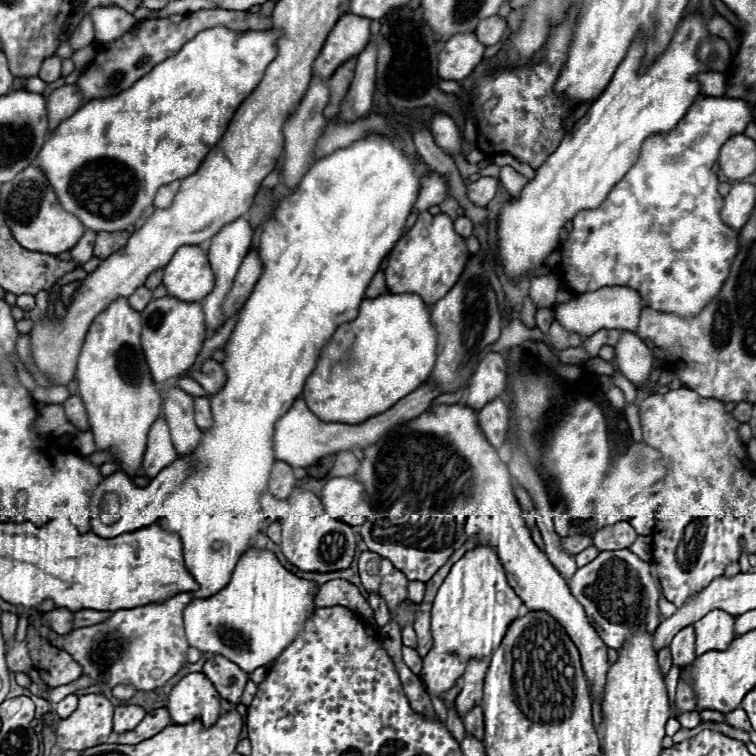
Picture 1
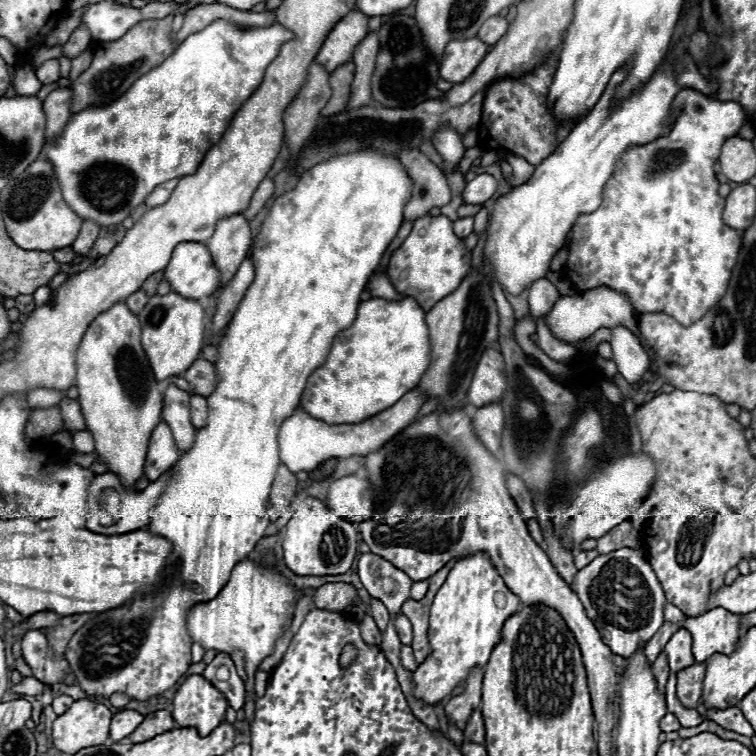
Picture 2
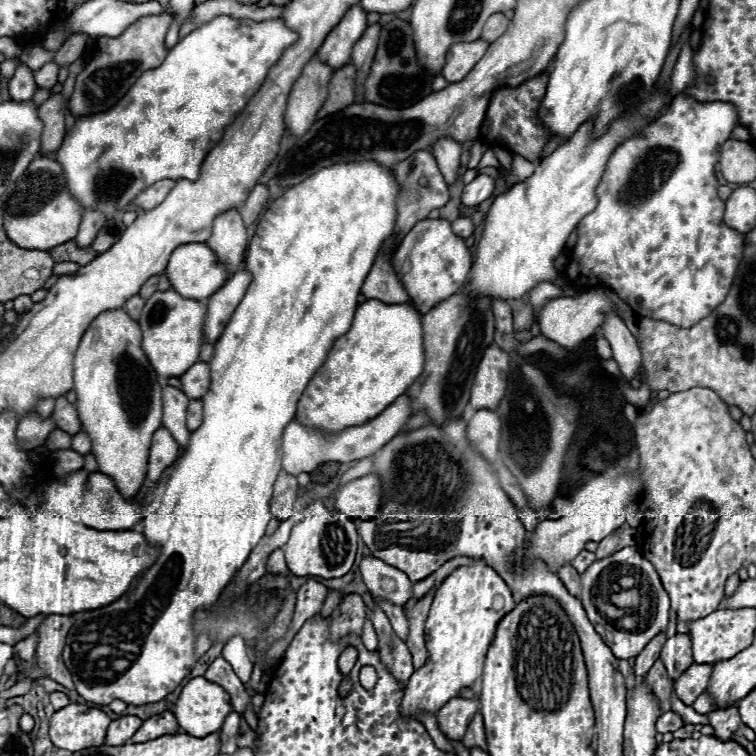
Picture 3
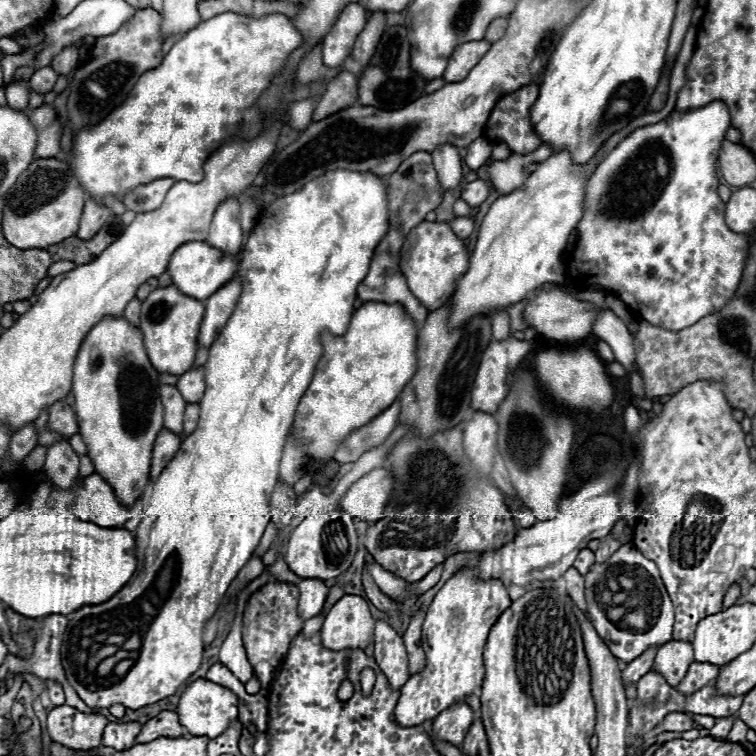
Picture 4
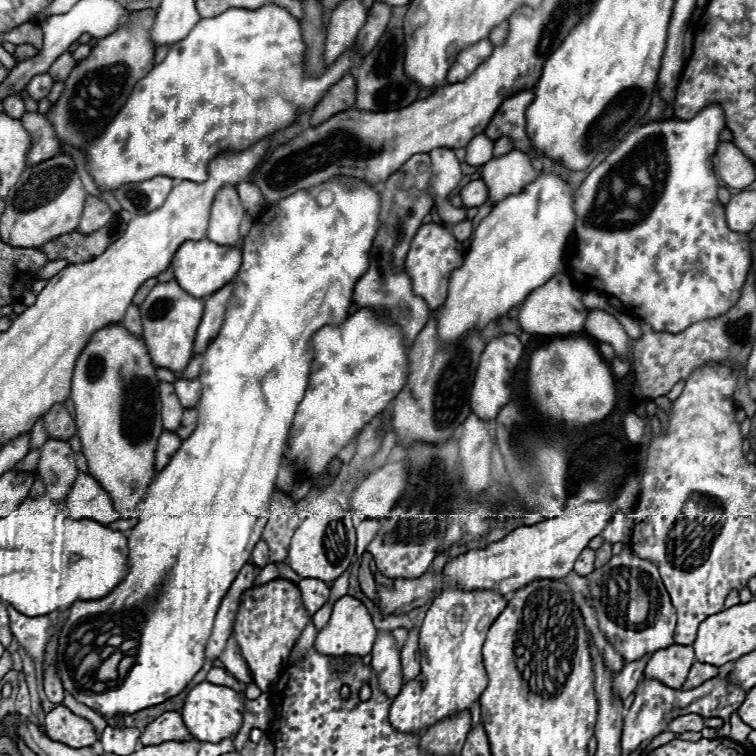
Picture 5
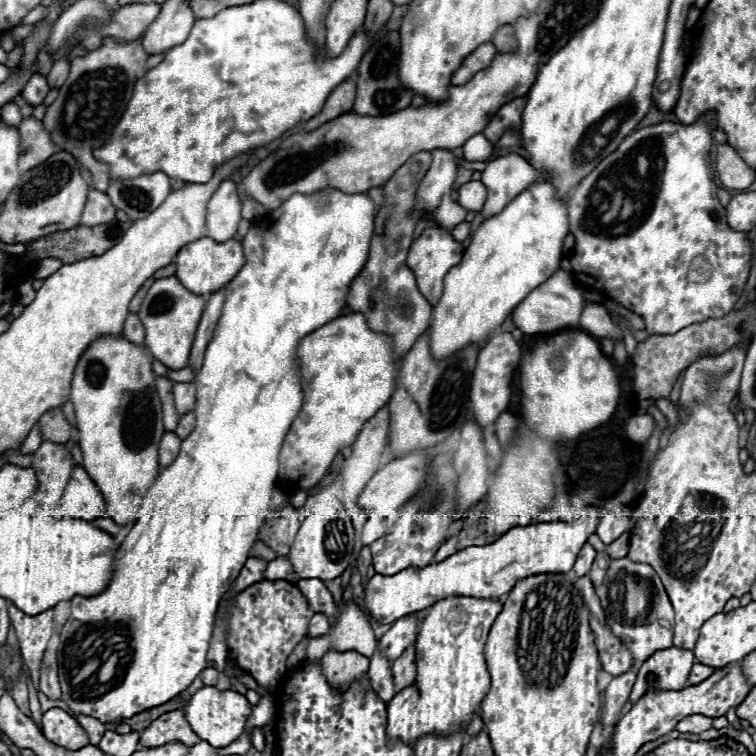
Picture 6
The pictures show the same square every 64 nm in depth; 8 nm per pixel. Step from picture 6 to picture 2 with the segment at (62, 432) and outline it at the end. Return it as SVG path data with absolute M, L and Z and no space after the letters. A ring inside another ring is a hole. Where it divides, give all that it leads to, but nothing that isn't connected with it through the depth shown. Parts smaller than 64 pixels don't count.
M62 398L60 404L60 414L62 414L62 422L64 422L64 428L70 430L70 432L80 432L86 428L84 424L84 418L82 418L82 412L80 412L80 404L76 400L70 400L70 398Z

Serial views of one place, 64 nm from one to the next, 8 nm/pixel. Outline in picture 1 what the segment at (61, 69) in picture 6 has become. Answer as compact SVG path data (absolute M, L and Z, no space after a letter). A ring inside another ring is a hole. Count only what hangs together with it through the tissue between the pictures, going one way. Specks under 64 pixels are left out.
M90 14L84 16L84 20L78 24L78 28L70 36L70 48L76 52L80 48L86 48L94 42L94 28L92 28L92 18Z

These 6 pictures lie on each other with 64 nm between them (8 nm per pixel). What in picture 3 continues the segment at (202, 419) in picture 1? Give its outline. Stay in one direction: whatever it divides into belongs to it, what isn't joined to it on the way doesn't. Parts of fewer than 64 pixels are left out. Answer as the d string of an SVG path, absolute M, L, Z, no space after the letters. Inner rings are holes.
M192 400L188 404L188 414L186 414L186 426L190 432L194 432L202 424L202 402Z

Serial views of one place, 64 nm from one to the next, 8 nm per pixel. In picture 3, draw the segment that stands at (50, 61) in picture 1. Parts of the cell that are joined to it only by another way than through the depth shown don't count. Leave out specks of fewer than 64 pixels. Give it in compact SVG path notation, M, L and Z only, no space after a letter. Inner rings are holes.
M48 62L40 70L34 72L34 82L38 88L52 88L52 86L56 86L56 76L58 76L56 64Z

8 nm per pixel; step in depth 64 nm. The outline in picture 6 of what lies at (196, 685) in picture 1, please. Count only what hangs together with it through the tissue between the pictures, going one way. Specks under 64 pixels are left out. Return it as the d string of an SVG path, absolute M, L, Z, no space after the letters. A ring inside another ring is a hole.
M202 686L192 698L190 704L184 708L186 720L190 722L192 730L206 740L214 748L224 748L230 746L234 740L240 738L240 734L246 732L246 722L248 716L252 714L252 706L246 700L246 696L234 692L234 690L216 690L214 686Z

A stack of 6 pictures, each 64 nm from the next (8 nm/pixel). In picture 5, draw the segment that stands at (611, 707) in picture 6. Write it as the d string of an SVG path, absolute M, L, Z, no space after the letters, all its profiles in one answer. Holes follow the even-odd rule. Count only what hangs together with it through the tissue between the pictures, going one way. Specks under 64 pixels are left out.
M644 656L642 660L636 660L636 662L630 662L630 664L624 666L622 672L618 672L618 674L614 676L612 692L614 692L616 698L624 700L624 698L628 698L628 696L634 692L640 676L642 676L642 672L644 672L644 664L646 664L648 660L650 660L650 656Z

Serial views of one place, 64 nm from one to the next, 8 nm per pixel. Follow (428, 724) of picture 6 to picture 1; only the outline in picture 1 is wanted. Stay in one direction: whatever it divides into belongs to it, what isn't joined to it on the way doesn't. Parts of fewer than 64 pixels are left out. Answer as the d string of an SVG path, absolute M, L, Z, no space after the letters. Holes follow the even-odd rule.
M476 546L474 550L466 552L452 566L450 574L446 576L446 580L442 582L442 586L440 586L436 598L434 598L434 606L432 606L432 640L434 640L434 646L424 656L422 672L418 674L422 684L424 684L424 690L428 694L442 696L464 674L464 670L466 670L470 660L474 660L474 658L488 658L494 652L494 648L502 642L504 632L506 632L508 624L518 616L518 608L520 606L522 606L522 600L508 586L504 570L502 570L502 564L498 562L496 552L492 548L488 548L488 546Z

